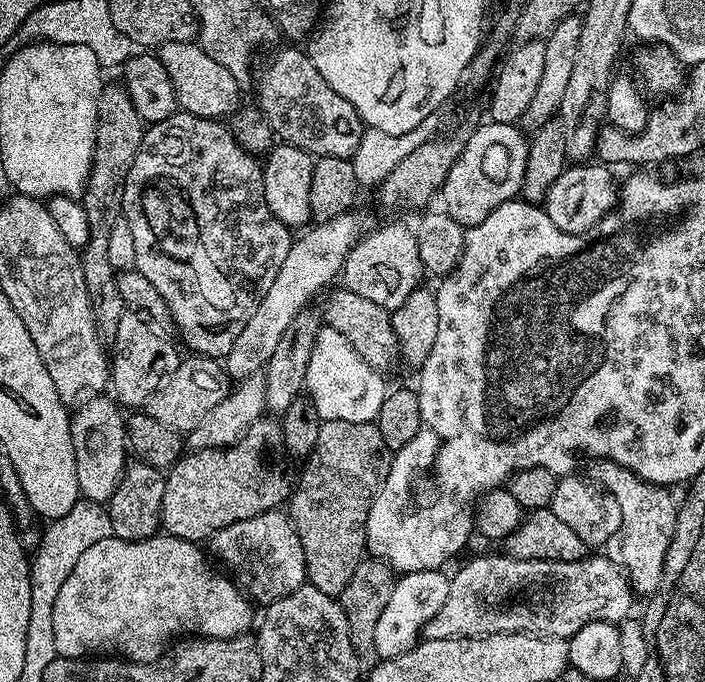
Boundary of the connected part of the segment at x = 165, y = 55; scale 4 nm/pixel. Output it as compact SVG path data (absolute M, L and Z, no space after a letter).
M191 40L166 42L160 45L158 55L162 66L166 66L166 74L170 74L176 103L183 111L207 120L233 115L231 112L240 104L242 86L236 81L234 74L230 74L226 66L214 62L214 58L210 58L210 54L206 54L206 50L202 50L199 43Z

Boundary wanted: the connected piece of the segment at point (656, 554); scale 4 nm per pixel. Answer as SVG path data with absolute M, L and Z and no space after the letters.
M595 459L591 464L591 479L611 494L622 516L618 530L602 545L603 553L608 560L623 569L637 595L651 596L661 582L666 551L672 541L679 512L677 501L674 502L667 487L646 483L613 460Z

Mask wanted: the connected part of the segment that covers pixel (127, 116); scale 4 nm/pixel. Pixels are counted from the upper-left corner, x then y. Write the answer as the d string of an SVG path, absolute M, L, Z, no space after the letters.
M105 83L100 89L98 98L98 122L96 123L96 145L92 151L92 169L82 193L82 203L90 224L90 238L86 246L78 252L82 278L86 278L86 290L90 294L92 312L98 312L98 298L102 294L112 294L112 298L116 296L118 302L124 302L122 294L118 294L117 273L110 266L110 257L106 254L106 246L110 242L110 230L118 222L118 212L117 209L115 212L114 209L100 204L100 200L104 199L115 201L118 192L117 189L100 188L100 176L122 178L130 170L138 154L138 146L142 146L145 127L146 121L138 114L138 110L134 110L134 102L130 102L130 94L124 89L123 83Z

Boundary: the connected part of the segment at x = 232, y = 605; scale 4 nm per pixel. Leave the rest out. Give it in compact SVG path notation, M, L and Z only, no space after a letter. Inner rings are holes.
M157 534L145 540L119 540L117 536L112 535L105 541L97 542L94 546L90 546L88 550L83 551L81 558L74 565L74 570L71 571L70 576L63 583L62 590L59 591L58 598L55 599L54 603L53 626L58 656L74 658L75 660L120 657L131 660L133 664L149 664L151 660L163 656L177 638L200 637L210 640L225 640L231 636L245 635L254 624L254 618L252 622L253 605L248 597L237 588L235 580L229 578L223 571L220 571L221 573L215 572L208 565L208 560L200 553L200 548L199 543L167 534Z

